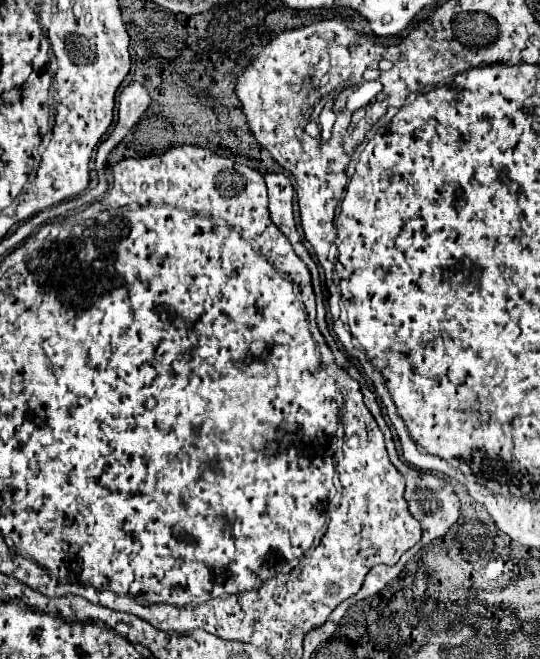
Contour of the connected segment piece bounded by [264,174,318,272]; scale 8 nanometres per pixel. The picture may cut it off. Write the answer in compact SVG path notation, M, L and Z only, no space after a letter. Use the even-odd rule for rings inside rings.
M266 174L266 186L268 186L268 198L270 198L270 218L280 228L280 232L290 240L290 244L296 248L296 254L304 260L310 272L318 272L318 266L314 258L308 254L306 246L300 242L300 234L296 230L294 222L294 210L292 210L292 198L294 190L290 180L284 174Z

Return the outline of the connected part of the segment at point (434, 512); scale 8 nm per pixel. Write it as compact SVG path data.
M376 418L376 422L378 422L380 430L384 432L386 448L388 448L388 454L390 454L390 462L396 466L396 470L398 470L398 472L404 476L404 480L406 480L404 498L406 498L406 502L408 502L408 510L410 510L410 514L412 514L416 520L420 520L422 530L424 530L424 532L422 532L422 540L420 540L414 548L410 548L410 550L406 552L408 556L412 556L412 554L416 554L422 546L426 546L426 544L430 544L432 540L444 536L444 534L450 530L450 526L452 526L452 524L458 520L458 516L460 516L460 502L458 502L458 498L456 498L452 486L450 486L446 480L438 478L438 476L434 476L434 474L426 474L426 472L414 470L412 466L408 466L406 462L402 462L402 460L398 458L398 454L396 454L396 448L394 448L394 442L392 442L392 434L390 434L390 428L388 428L386 420L384 420L384 418Z

